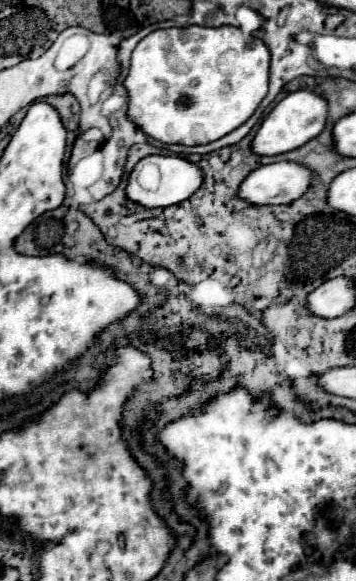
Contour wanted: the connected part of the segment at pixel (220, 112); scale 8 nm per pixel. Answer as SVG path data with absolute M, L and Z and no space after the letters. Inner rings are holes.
M171 27L157 29L137 43L131 55L129 73L123 81L129 91L127 119L131 119L145 135L161 143L205 145L217 141L243 125L267 95L269 51L255 35L245 35L239 27Z

